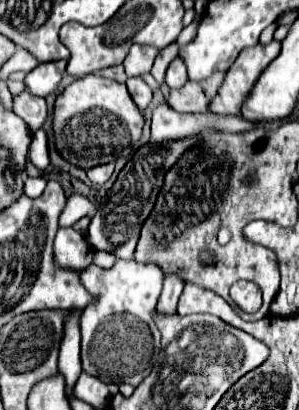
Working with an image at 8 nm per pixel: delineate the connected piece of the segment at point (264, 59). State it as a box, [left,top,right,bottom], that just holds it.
[210,39,280,115]

